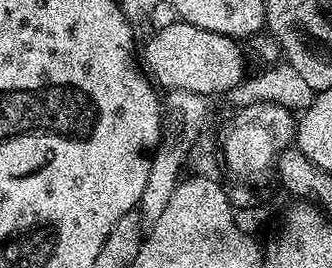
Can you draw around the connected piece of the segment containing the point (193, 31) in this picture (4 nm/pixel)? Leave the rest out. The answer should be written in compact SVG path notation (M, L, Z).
M172 20L172 25L159 29L141 49L141 65L153 78L156 86L184 88L202 94L226 94L245 77L243 49L238 40L201 27L193 27L188 21Z

